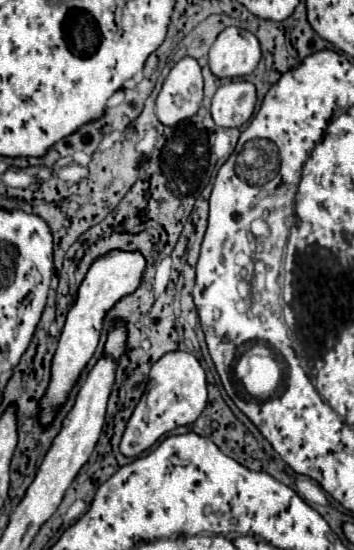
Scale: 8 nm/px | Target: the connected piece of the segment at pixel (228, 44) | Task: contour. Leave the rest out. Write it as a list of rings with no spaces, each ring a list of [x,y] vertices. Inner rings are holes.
[[[225,28],[209,50],[209,68],[217,78],[251,74],[261,60],[259,40],[241,28]]]

